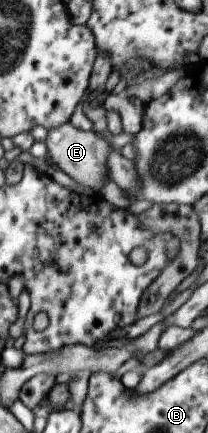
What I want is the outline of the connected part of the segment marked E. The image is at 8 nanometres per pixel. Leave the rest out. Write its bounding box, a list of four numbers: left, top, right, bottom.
[45,123,111,193]

